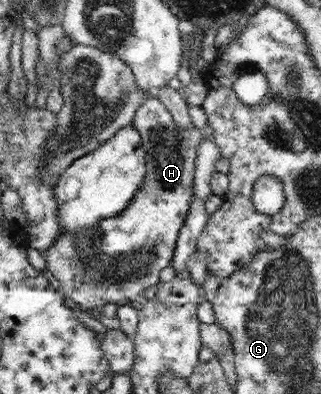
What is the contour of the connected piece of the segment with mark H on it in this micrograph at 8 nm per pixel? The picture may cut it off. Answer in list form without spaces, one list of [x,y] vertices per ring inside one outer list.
[[[155,93],[147,97],[143,105],[139,107],[134,122],[142,137],[146,166],[143,181],[139,183],[139,189],[129,199],[127,207],[123,207],[119,213],[112,214],[111,217],[99,219],[97,223],[89,227],[61,227],[45,251],[47,269],[61,283],[60,291],[84,309],[102,310],[103,306],[109,302],[125,303],[127,299],[130,303],[141,300],[143,291],[159,282],[162,271],[167,265],[176,261],[174,255],[177,251],[180,231],[190,212],[198,149],[203,142],[207,141],[203,139],[203,131],[195,127],[193,123],[185,130],[181,130],[178,123],[175,123],[174,116],[160,102]]]

